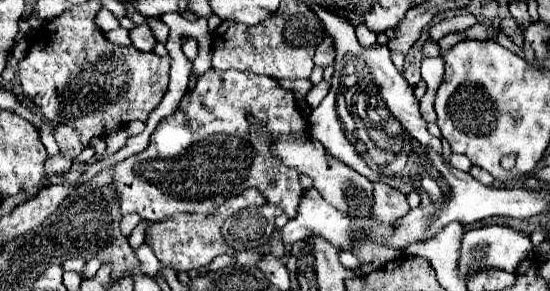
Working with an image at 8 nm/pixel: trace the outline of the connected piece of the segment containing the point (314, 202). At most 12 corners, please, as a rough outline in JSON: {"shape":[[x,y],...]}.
{"shape":[[316,189],[280,231],[286,245],[320,235],[360,265],[388,263],[394,225],[350,217]]}

